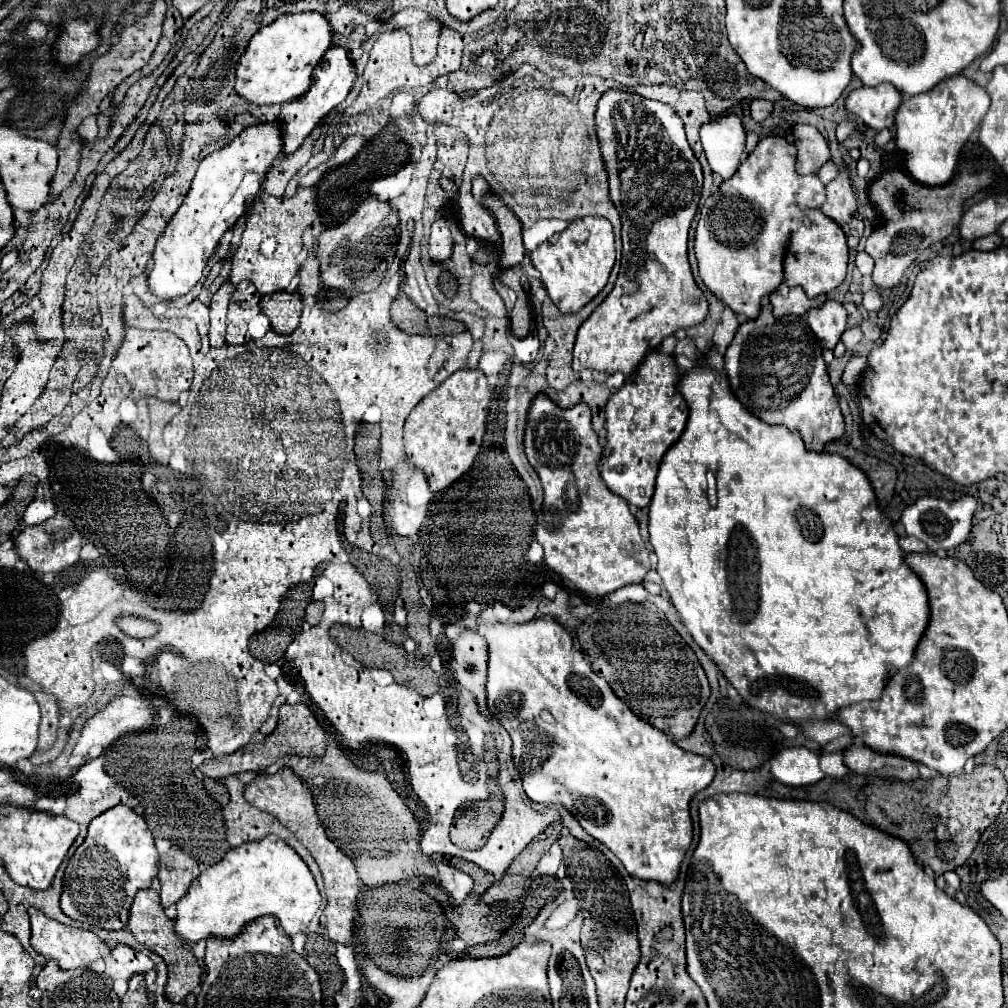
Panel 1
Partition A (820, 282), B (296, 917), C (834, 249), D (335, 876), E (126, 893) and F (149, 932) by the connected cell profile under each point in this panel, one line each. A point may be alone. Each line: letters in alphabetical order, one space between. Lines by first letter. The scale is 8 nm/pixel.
A C
B
D
E
F

